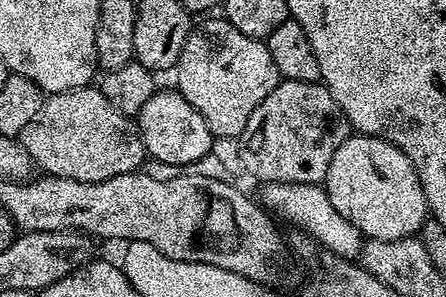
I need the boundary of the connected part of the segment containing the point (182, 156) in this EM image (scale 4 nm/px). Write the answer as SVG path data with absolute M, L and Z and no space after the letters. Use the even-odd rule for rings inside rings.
M158 90L151 98L147 98L143 110L136 117L137 129L141 131L146 153L156 163L176 164L178 166L196 166L199 158L210 155L214 151L215 137L213 131L203 122L203 114L183 98L176 90L164 92Z

